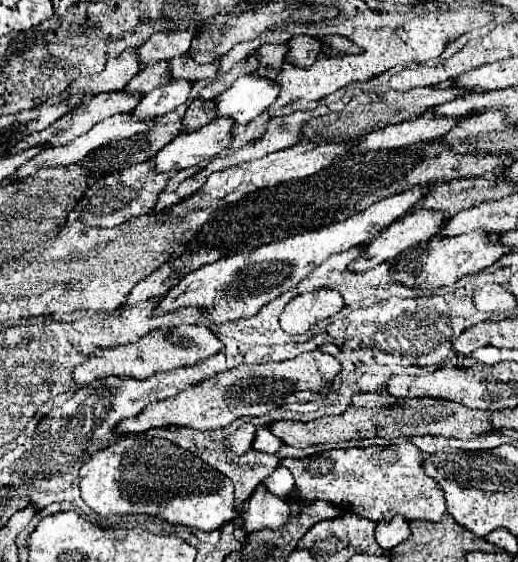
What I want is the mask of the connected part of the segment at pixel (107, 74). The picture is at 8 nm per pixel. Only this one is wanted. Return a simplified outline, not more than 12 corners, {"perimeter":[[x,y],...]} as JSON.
{"perimeter":[[137,49],[107,59],[95,75],[77,77],[69,95],[121,91],[139,73]]}

